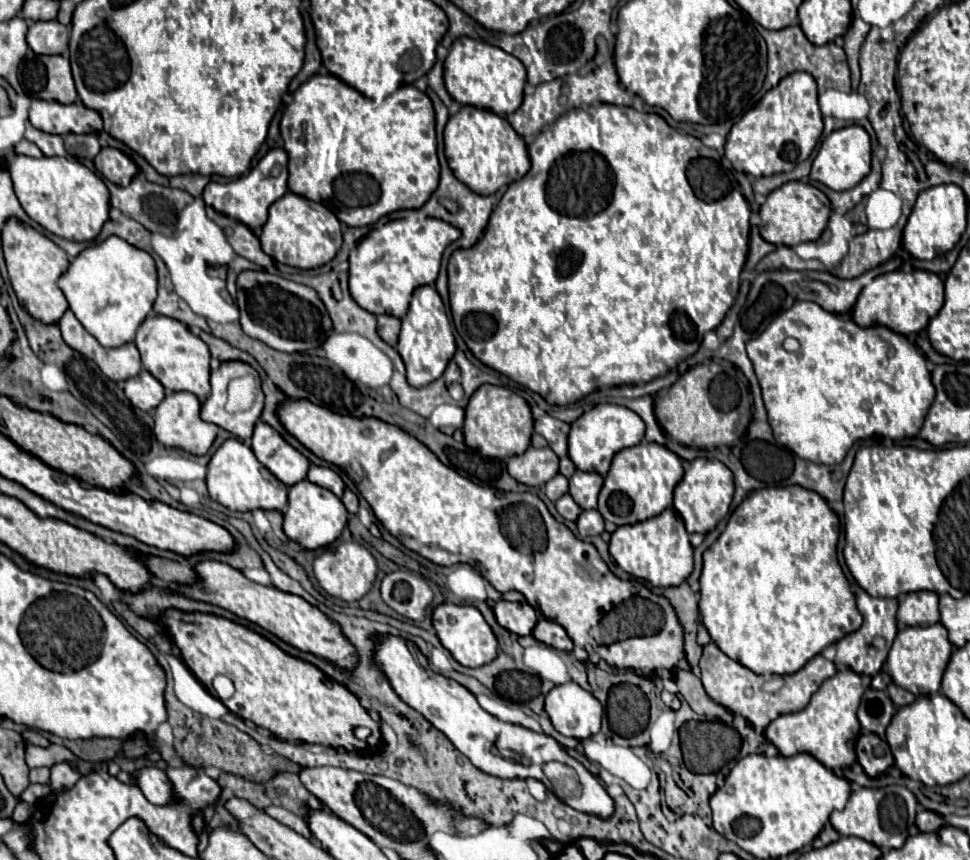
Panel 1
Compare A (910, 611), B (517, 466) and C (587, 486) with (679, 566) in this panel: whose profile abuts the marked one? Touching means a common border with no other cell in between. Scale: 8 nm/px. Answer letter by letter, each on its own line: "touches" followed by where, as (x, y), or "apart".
A: apart
B: apart
C: apart

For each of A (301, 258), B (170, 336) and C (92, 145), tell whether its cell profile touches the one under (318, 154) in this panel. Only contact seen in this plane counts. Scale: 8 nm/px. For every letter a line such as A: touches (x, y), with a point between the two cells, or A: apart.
A: touches (318, 201)
B: apart
C: apart

